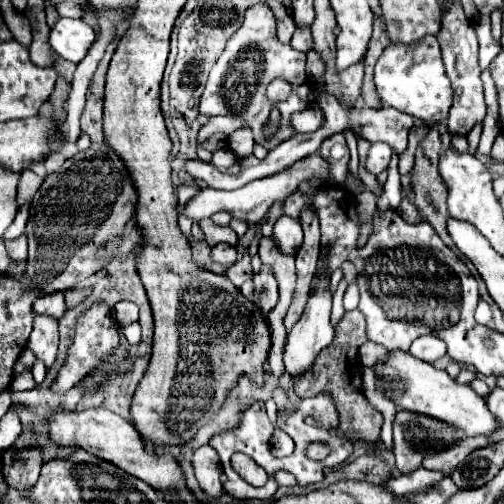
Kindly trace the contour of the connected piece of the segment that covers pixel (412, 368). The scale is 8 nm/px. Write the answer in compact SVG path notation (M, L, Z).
M390 350L386 356L386 362L374 364L376 372L376 388L386 394L388 400L392 400L398 408L428 414L438 420L446 420L448 424L462 428L468 436L490 436L498 422L490 414L490 410L484 404L484 398L478 396L470 386L458 384L454 378L448 376L446 370L438 370L436 366L412 356L404 350Z

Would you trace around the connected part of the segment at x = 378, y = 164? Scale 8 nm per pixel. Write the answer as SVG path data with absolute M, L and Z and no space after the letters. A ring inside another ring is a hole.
M374 142L368 152L368 160L366 160L368 170L374 174L380 174L382 170L388 168L390 156L392 156L392 148L386 142Z

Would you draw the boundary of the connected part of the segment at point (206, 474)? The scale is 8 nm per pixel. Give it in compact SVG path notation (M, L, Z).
M210 444L200 446L192 456L192 466L202 490L206 490L212 496L218 496L222 492L222 484L220 484L222 470L220 470L218 452Z

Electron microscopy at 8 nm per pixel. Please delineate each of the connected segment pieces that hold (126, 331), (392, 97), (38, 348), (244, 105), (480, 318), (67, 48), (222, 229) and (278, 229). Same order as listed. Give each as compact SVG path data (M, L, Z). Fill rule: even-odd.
M134 322L134 324L130 324L130 326L124 326L124 328L122 328L122 334L126 336L126 340L128 340L132 346L136 346L136 344L140 342L140 324Z
M424 36L412 44L390 42L374 68L374 84L384 106L412 114L424 122L442 122L452 106L452 86L444 72L436 36Z
M34 314L34 328L28 340L28 348L36 354L38 360L46 364L46 368L52 366L58 350L58 320L48 314Z
M254 4L244 12L242 26L228 38L224 52L220 54L218 62L212 66L204 94L200 98L200 114L204 116L236 116L244 122L244 128L250 128L254 132L256 144L264 146L266 150L276 148L278 144L288 138L292 138L296 132L290 126L290 116L294 112L308 108L308 94L312 92L308 74L304 70L306 64L306 52L294 50L290 44L282 44L276 38L276 16L268 4ZM274 78L286 78L294 84L294 96L290 100L276 104L276 108L282 112L282 124L284 130L280 130L272 142L262 136L262 126L268 120L270 110L274 104L266 98L266 88Z
M480 300L476 308L476 322L480 322L480 324L490 324L490 320L492 320L490 305L484 302L484 300Z
M58 18L50 28L48 44L66 60L78 64L94 42L94 30L80 18Z
M206 218L206 220L202 220L200 228L202 228L202 232L204 232L204 236L206 236L206 242L208 242L210 246L214 246L214 244L218 244L218 242L226 242L226 244L232 244L232 246L238 244L236 232L230 230L228 226L216 226L212 220Z
M280 216L274 224L272 240L276 242L276 246L282 254L294 254L302 244L302 226L300 226L300 222L296 222L288 216Z

